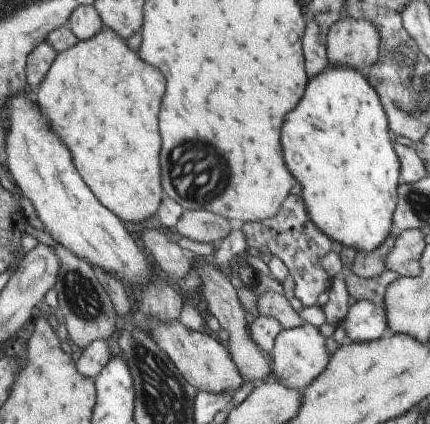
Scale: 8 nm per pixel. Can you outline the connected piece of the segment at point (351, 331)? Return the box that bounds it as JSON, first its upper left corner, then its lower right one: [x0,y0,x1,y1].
[344,301,389,343]

